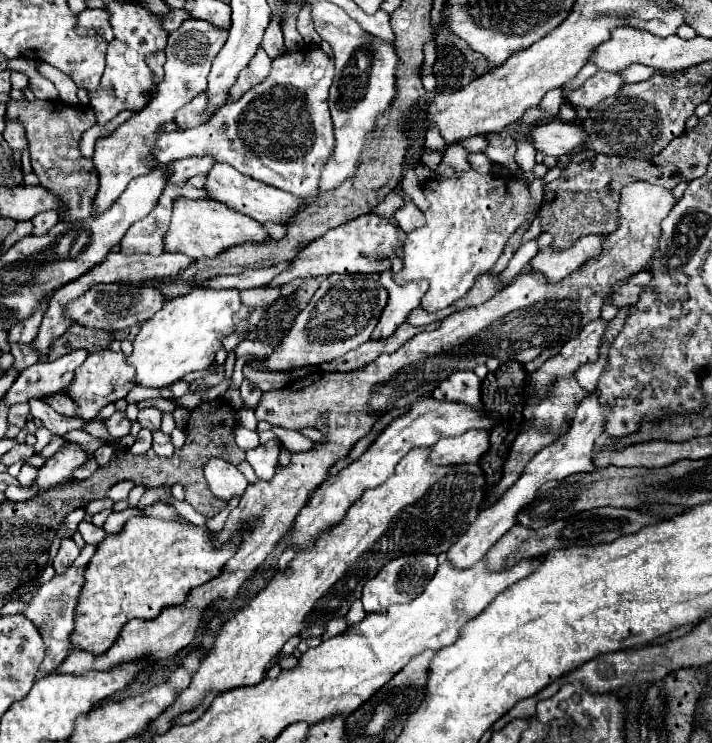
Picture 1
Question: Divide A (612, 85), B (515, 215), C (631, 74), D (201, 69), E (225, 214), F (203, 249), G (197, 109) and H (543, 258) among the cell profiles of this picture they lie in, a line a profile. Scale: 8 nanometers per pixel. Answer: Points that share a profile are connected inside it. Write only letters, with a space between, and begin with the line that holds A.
A
B
C
D
E F
G
H

